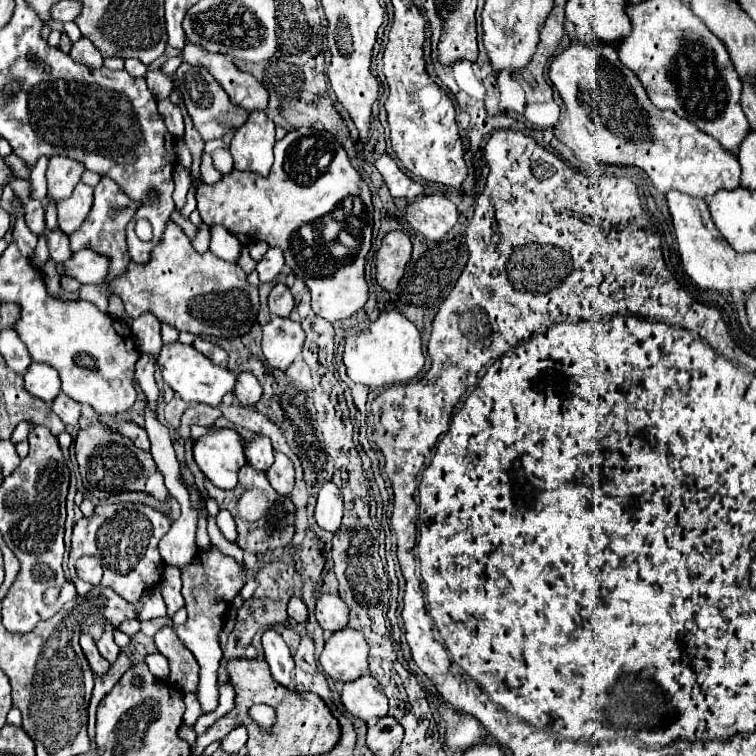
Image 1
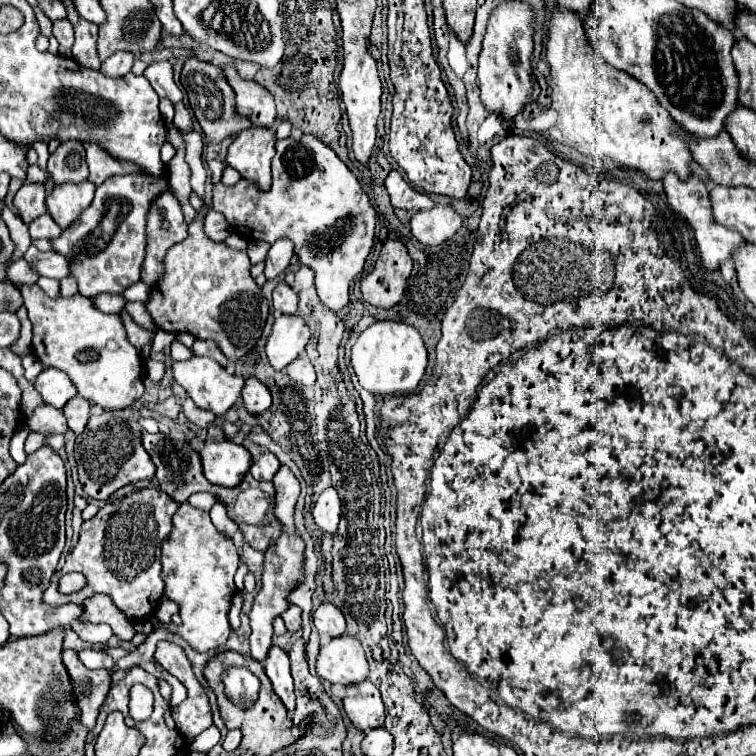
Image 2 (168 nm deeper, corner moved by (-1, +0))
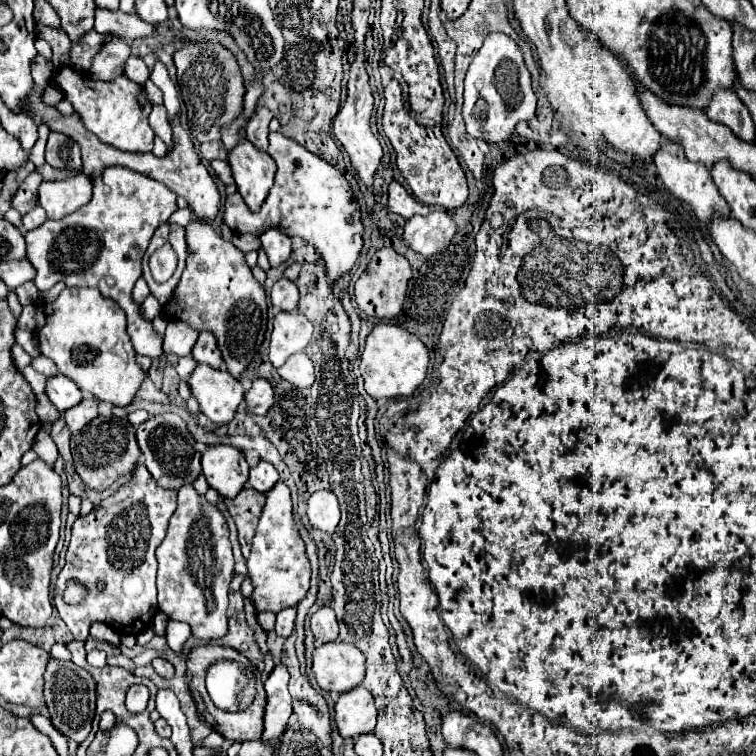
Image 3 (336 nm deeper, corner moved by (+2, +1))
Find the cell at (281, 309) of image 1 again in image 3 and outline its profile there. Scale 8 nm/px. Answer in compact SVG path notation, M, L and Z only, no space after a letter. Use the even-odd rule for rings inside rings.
M281 277L273 289L271 289L271 303L279 311L295 311L299 303L299 291L297 285L285 277Z

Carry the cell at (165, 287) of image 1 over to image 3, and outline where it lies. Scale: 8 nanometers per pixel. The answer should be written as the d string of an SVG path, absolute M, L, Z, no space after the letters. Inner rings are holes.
M197 219L187 225L187 247L187 267L161 315L171 321L183 321L195 331L211 331L217 337L227 371L239 377L259 351L267 331L265 291L247 267L245 253L231 241L221 239L207 221Z

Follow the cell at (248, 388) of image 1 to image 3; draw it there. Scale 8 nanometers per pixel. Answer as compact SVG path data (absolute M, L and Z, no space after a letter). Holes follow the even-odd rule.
M253 379L251 389L245 393L247 409L255 415L265 415L273 405L273 389L265 379Z

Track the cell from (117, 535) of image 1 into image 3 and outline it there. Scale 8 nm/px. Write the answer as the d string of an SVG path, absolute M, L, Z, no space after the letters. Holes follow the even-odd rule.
M139 463L133 471L131 485L121 487L109 499L103 499L89 515L79 517L73 523L67 563L55 581L53 601L75 639L85 641L89 627L95 621L103 621L117 629L127 629L117 631L119 635L139 635L151 625L155 613L159 611L155 589L155 549L165 539L167 523L175 507L177 491L161 489L147 467ZM69 577L85 583L89 589L89 595L81 605L67 605L61 599ZM99 581L103 583L103 589L97 587Z

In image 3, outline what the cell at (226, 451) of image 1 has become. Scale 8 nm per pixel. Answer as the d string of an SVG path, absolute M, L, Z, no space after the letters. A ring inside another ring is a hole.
M211 445L203 455L203 475L223 497L235 497L249 479L245 455L231 445Z

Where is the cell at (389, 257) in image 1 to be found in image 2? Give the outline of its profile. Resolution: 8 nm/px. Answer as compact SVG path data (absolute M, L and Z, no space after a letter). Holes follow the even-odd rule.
M388 240L376 260L374 270L360 280L362 300L376 308L392 308L402 300L406 280L412 272L412 258L398 240Z

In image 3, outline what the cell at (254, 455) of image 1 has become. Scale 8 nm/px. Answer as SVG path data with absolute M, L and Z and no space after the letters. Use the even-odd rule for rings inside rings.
M259 461L257 467L251 469L249 475L249 485L261 493L267 493L275 483L279 481L279 473L275 471L275 467L267 461Z

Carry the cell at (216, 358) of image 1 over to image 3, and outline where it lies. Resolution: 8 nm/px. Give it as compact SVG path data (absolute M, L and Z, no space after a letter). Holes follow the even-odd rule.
M201 331L199 333L199 339L197 339L191 355L193 355L193 359L197 363L207 363L207 365L211 365L215 369L219 369L221 363L223 363L219 347L217 347L217 341L215 341L215 337L209 331Z

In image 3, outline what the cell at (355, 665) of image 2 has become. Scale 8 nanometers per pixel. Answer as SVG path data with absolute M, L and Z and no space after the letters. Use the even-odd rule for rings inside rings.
M331 641L315 649L313 675L323 691L345 693L361 685L365 677L365 657L349 643Z

